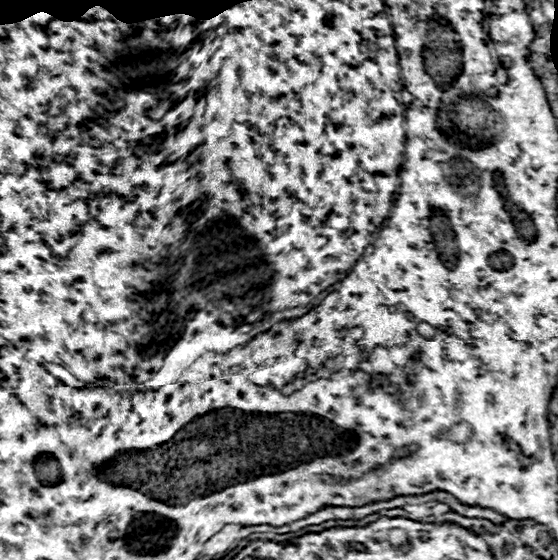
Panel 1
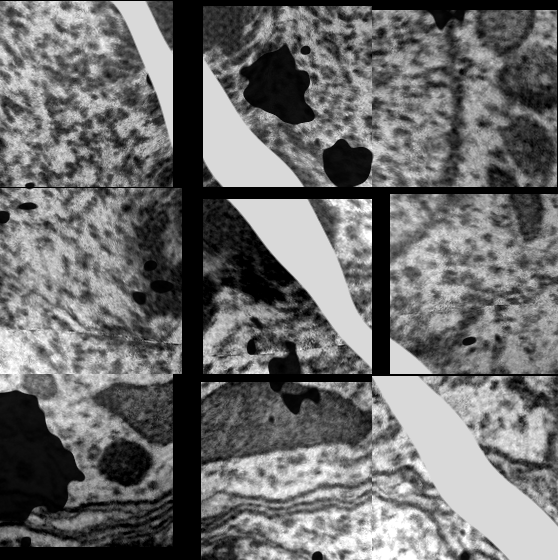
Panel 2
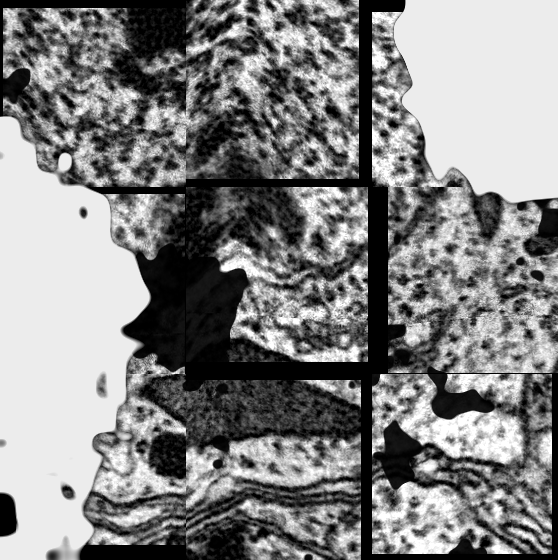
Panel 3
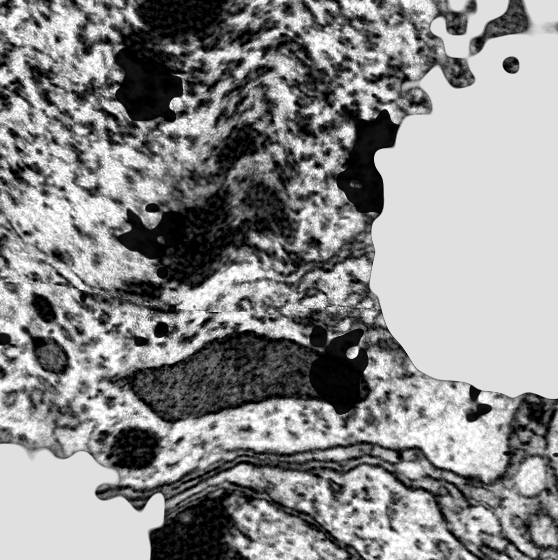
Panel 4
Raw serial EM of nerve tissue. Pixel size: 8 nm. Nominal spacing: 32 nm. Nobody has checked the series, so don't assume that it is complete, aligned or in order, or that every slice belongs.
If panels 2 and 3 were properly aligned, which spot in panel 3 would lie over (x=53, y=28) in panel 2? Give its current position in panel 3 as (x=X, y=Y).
(x=63, y=14)

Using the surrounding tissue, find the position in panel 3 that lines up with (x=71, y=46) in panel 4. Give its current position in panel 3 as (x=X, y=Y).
(x=64, y=81)

